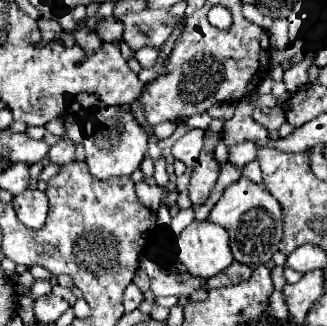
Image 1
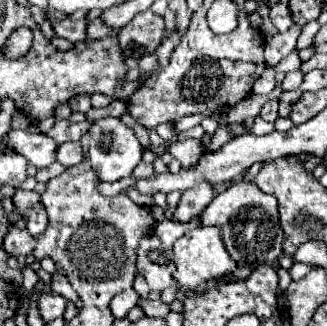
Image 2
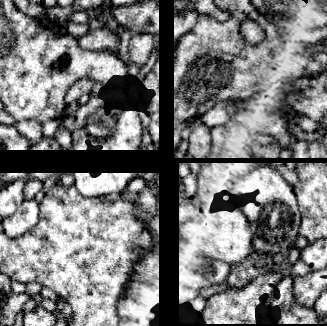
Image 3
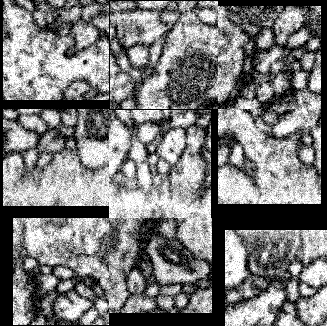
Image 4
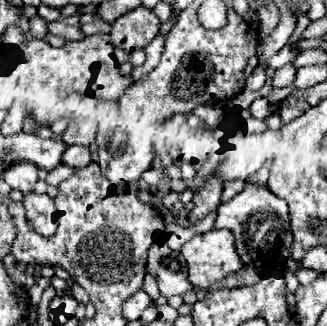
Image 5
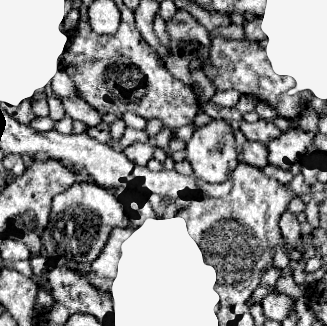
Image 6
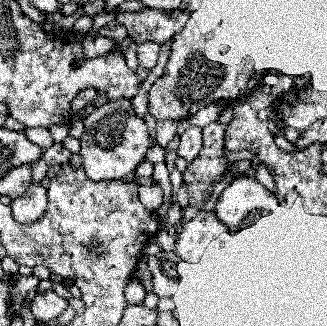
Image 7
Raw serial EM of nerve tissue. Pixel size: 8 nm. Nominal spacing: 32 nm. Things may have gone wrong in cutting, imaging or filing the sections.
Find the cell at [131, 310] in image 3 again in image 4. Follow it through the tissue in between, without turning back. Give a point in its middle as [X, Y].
[137, 282]

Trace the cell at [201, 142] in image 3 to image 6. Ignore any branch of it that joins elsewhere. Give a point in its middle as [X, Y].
[139, 152]

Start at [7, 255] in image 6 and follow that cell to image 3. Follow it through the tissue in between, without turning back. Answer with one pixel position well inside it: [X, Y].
[317, 255]

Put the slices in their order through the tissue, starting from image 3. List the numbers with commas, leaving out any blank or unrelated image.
3, 7, 4, 1, 5, 2, 6

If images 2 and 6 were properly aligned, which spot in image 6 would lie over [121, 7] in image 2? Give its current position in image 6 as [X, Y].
[205, 7]

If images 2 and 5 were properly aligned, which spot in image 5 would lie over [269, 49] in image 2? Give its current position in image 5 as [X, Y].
[259, 46]

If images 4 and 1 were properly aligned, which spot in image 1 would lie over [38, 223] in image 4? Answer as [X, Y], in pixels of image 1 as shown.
[16, 227]

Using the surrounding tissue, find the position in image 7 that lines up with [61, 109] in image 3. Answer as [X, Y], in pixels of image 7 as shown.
[69, 116]

